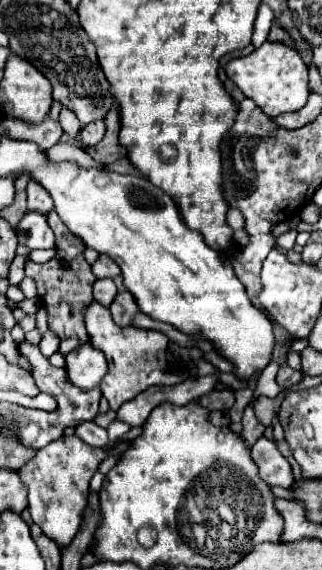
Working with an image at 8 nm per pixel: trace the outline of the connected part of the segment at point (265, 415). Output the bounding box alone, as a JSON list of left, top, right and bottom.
[254,390,288,428]

